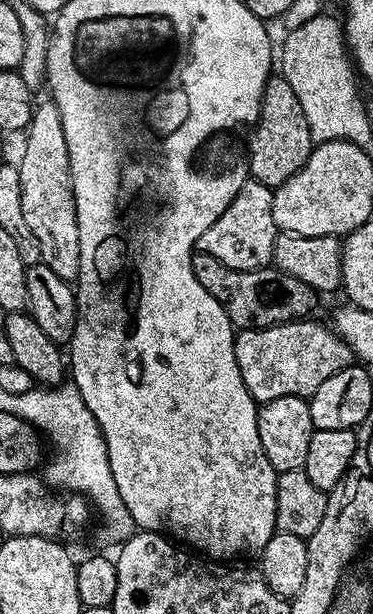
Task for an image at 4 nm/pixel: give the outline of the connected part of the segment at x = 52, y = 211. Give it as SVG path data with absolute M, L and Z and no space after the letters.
M46 97L34 109L34 116L24 132L26 148L22 160L16 163L16 174L20 185L20 209L24 209L24 222L34 231L40 241L42 262L56 273L56 277L67 281L78 278L80 269L80 229L76 221L76 201L70 176L68 141L64 137L64 125L60 121L60 109L53 99Z

